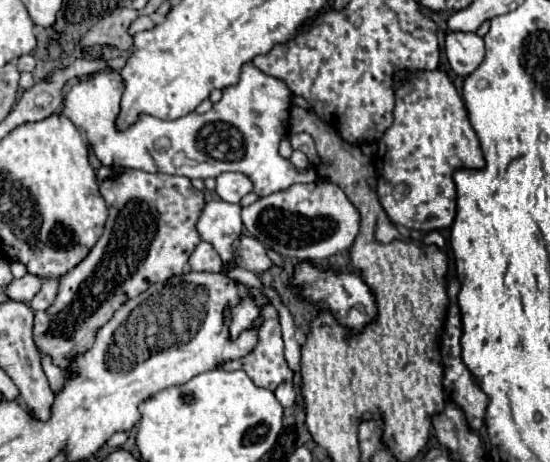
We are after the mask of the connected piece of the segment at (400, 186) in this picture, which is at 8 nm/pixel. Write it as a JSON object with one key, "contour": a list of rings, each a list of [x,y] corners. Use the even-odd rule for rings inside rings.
{"contour":[[[418,71],[410,75],[408,81],[396,83],[396,107],[394,123],[382,135],[376,153],[378,165],[378,201],[384,203],[384,211],[394,225],[404,225],[406,229],[434,231],[452,227],[456,217],[454,201],[454,181],[452,175],[458,169],[484,169],[486,161],[480,151],[480,141],[468,121],[464,101],[456,93],[452,81],[442,71]]]}

